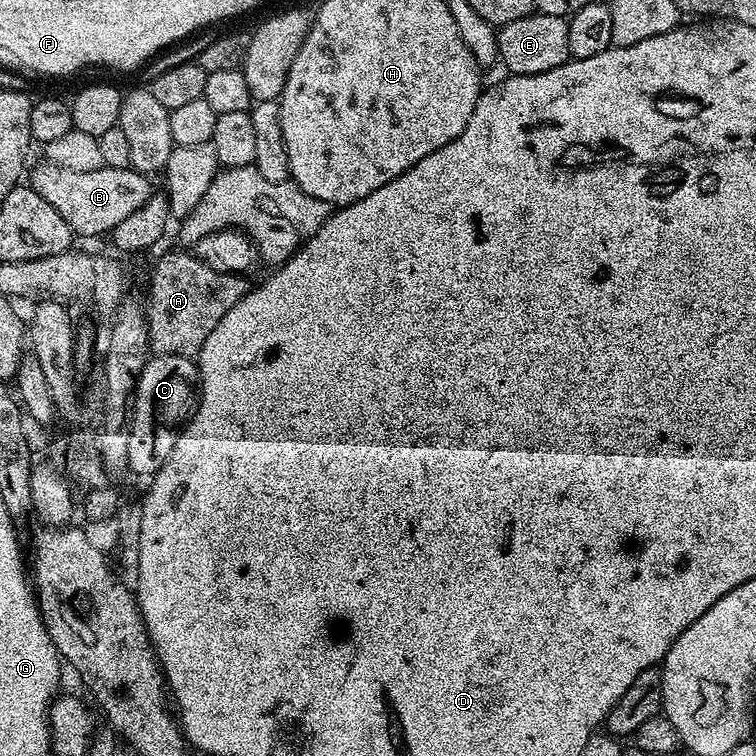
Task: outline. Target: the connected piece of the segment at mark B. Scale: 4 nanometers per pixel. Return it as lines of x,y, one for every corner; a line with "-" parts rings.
40,162
32,172
30,187
58,214
62,214
62,222
70,226
77,237
104,236
107,237
125,219
134,214
154,194
154,188
147,175
137,172
135,168
106,168
89,170
87,174
78,174
78,170
62,170
62,166

